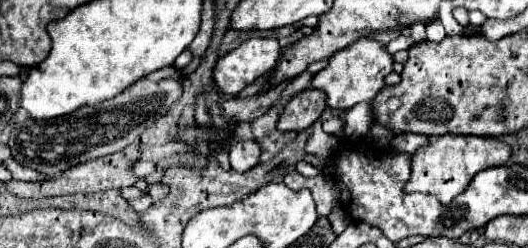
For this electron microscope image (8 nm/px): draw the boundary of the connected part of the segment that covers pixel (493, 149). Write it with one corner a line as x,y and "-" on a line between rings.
440,135
430,137
430,143
420,147
412,155
412,175
406,183
406,193
430,193
436,195
440,203
448,205
456,195
460,195
472,177
488,167
502,167
508,163
512,149
508,143
494,137
472,137
472,135

